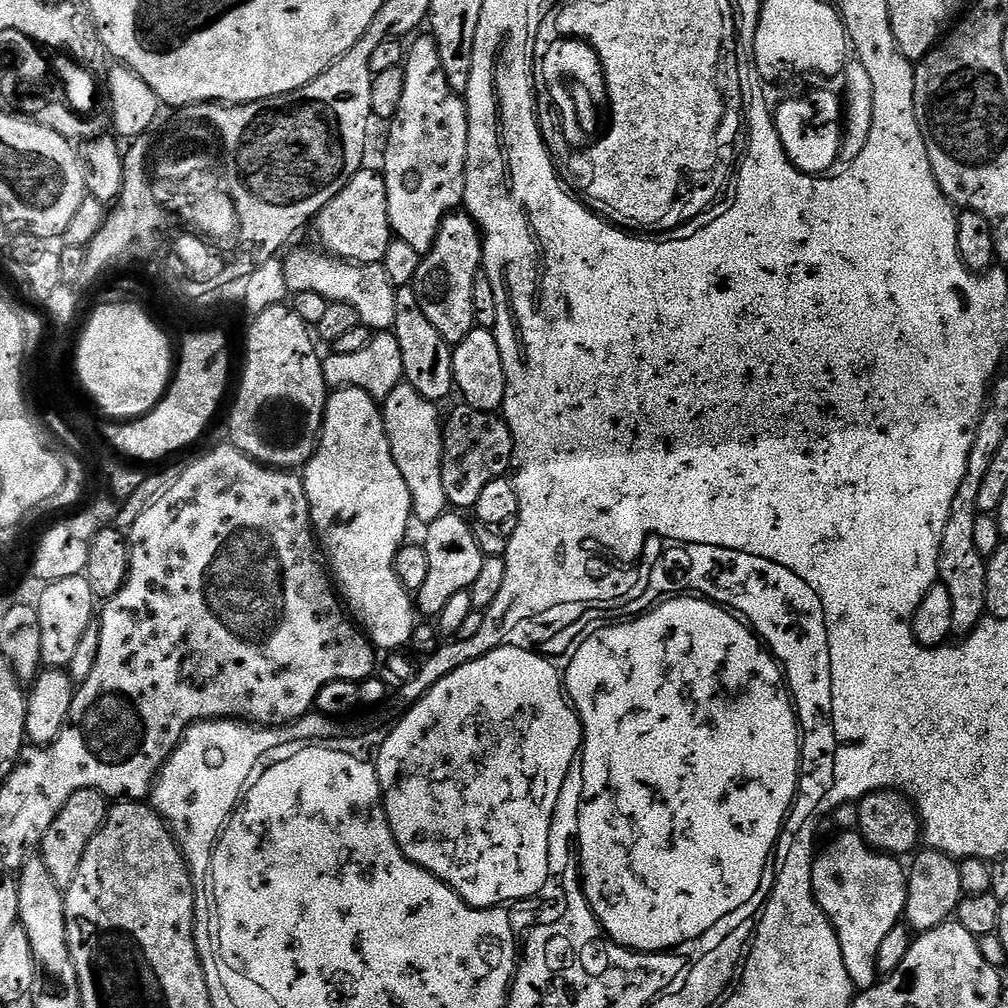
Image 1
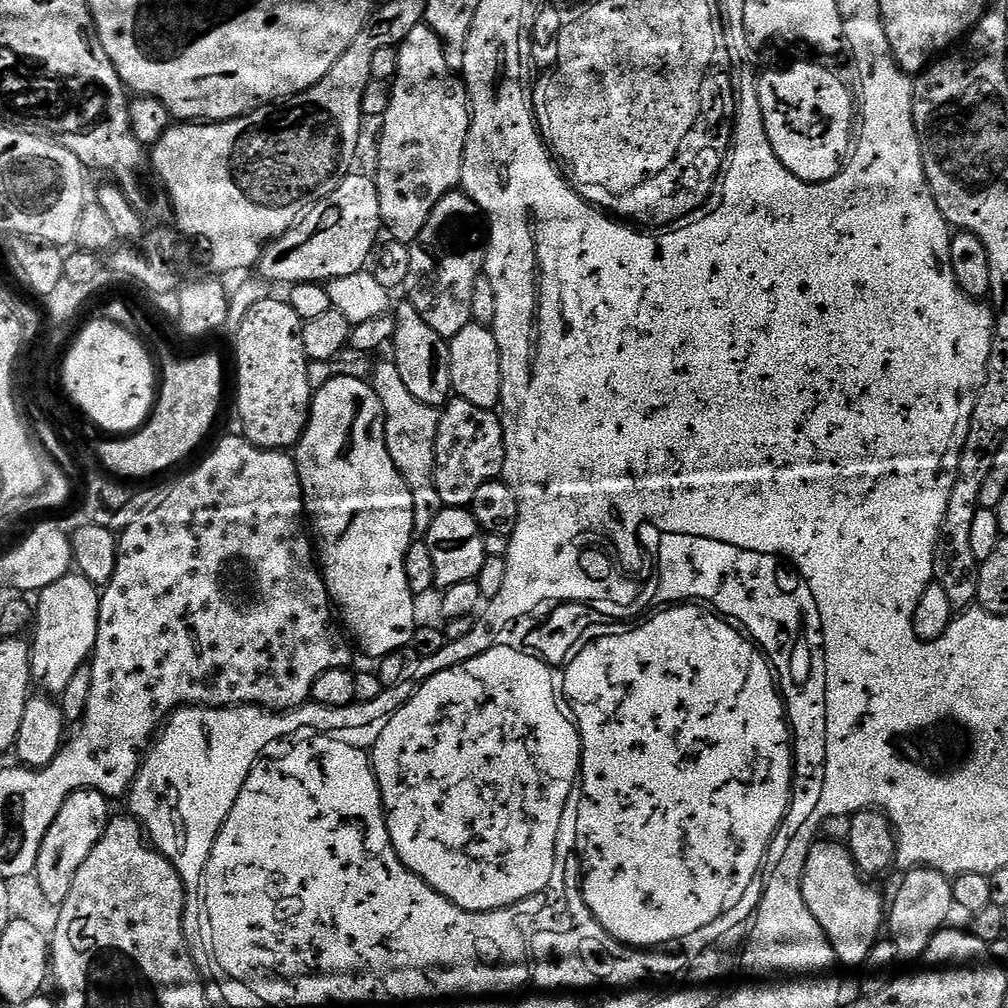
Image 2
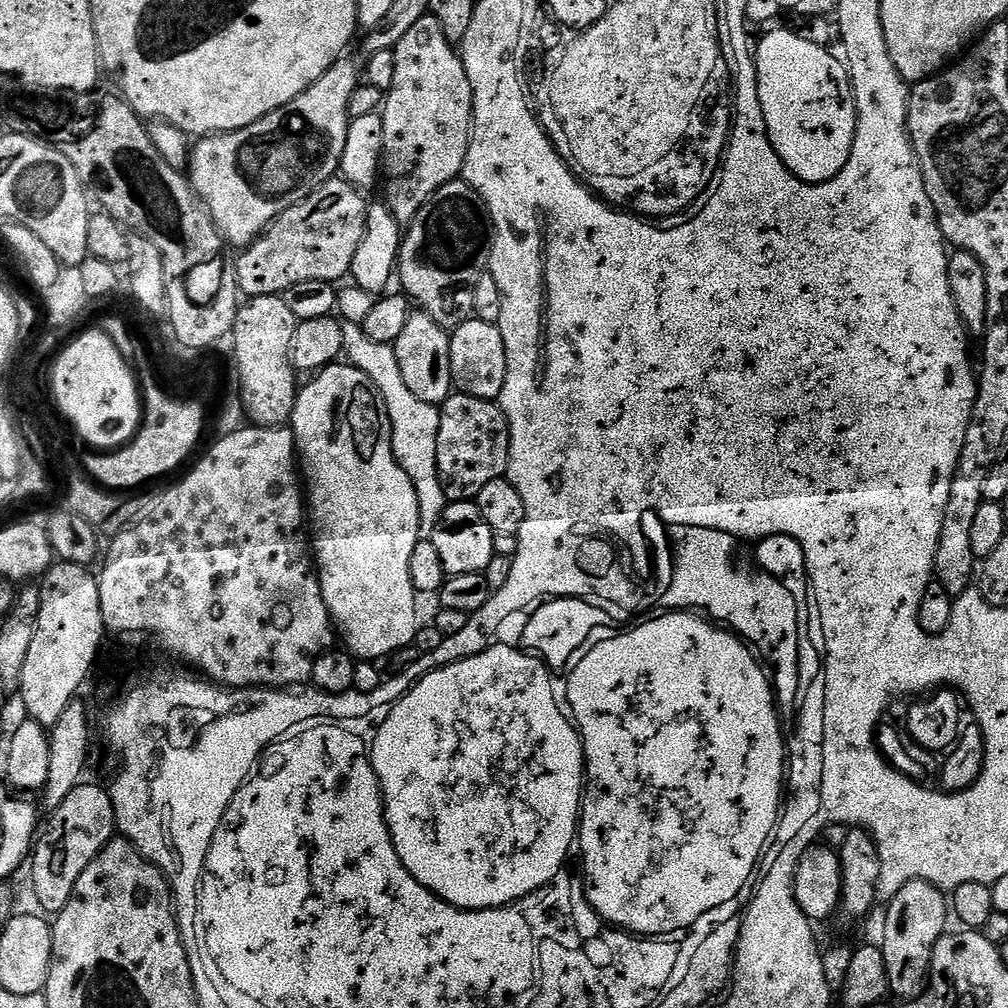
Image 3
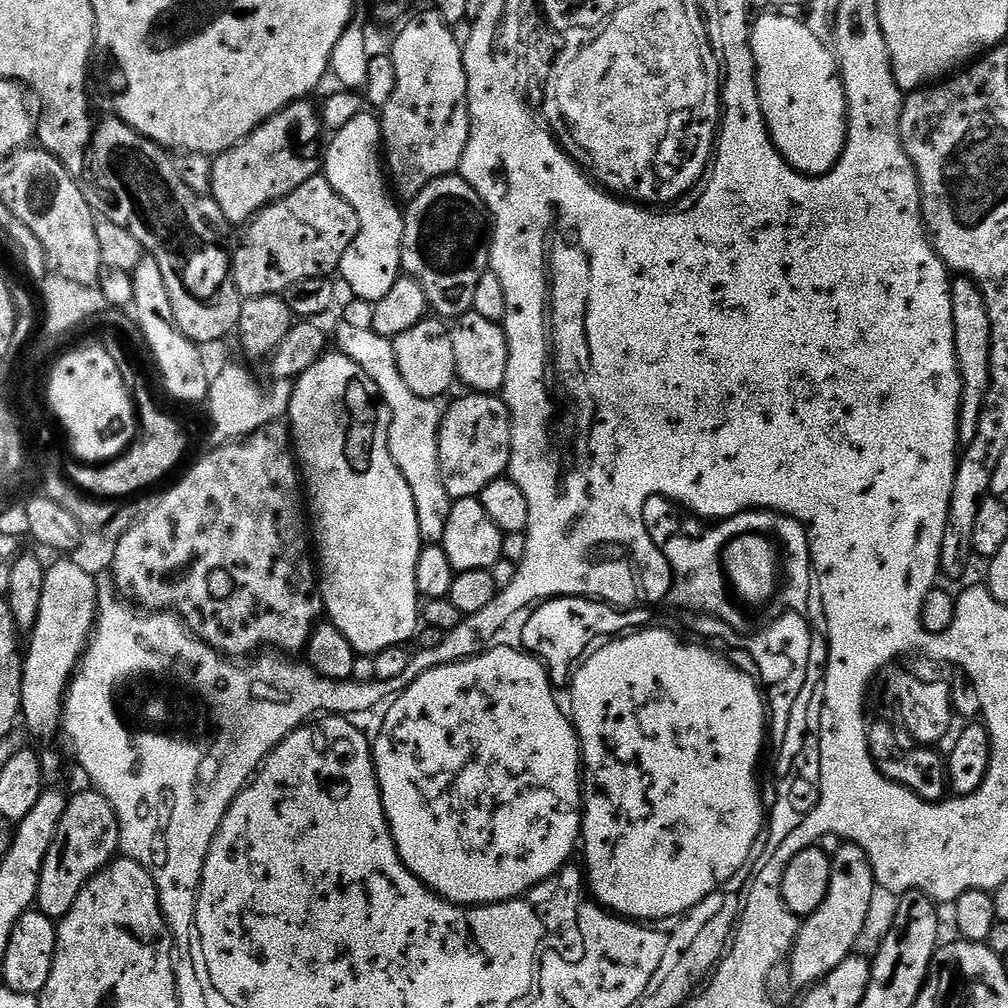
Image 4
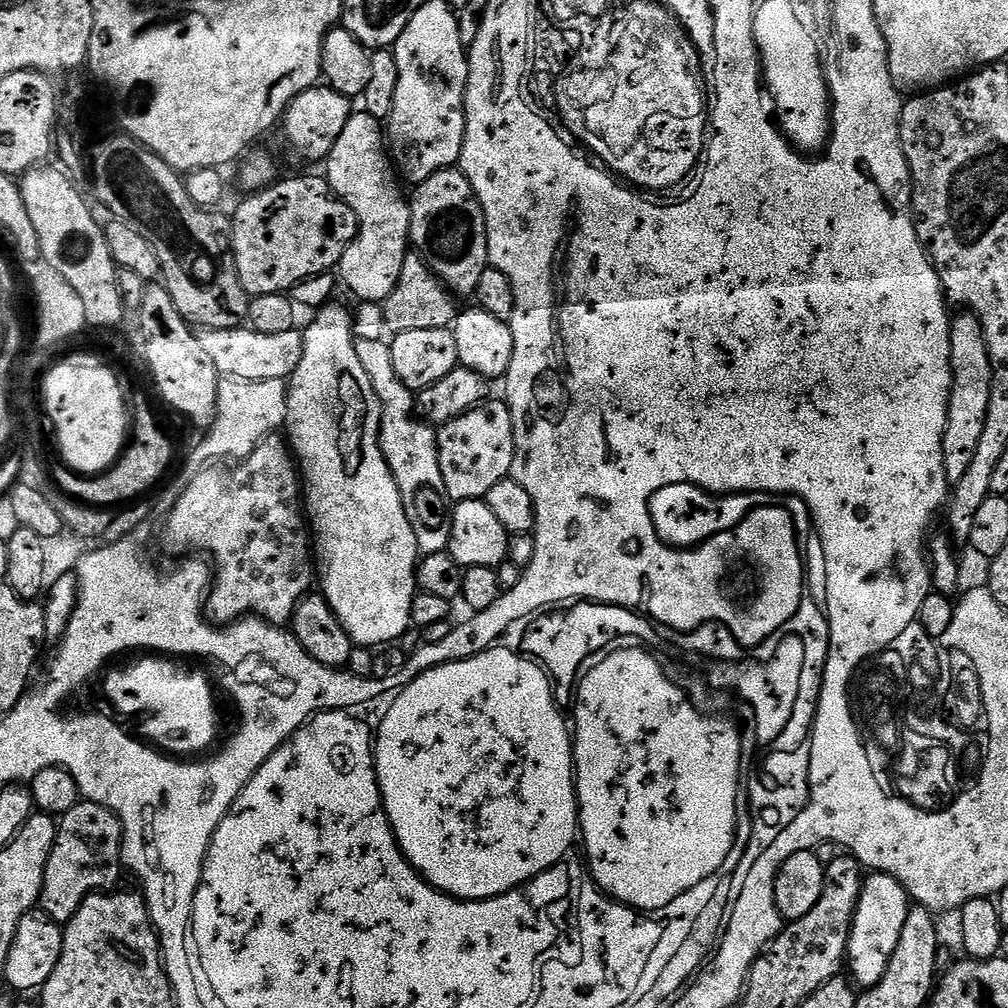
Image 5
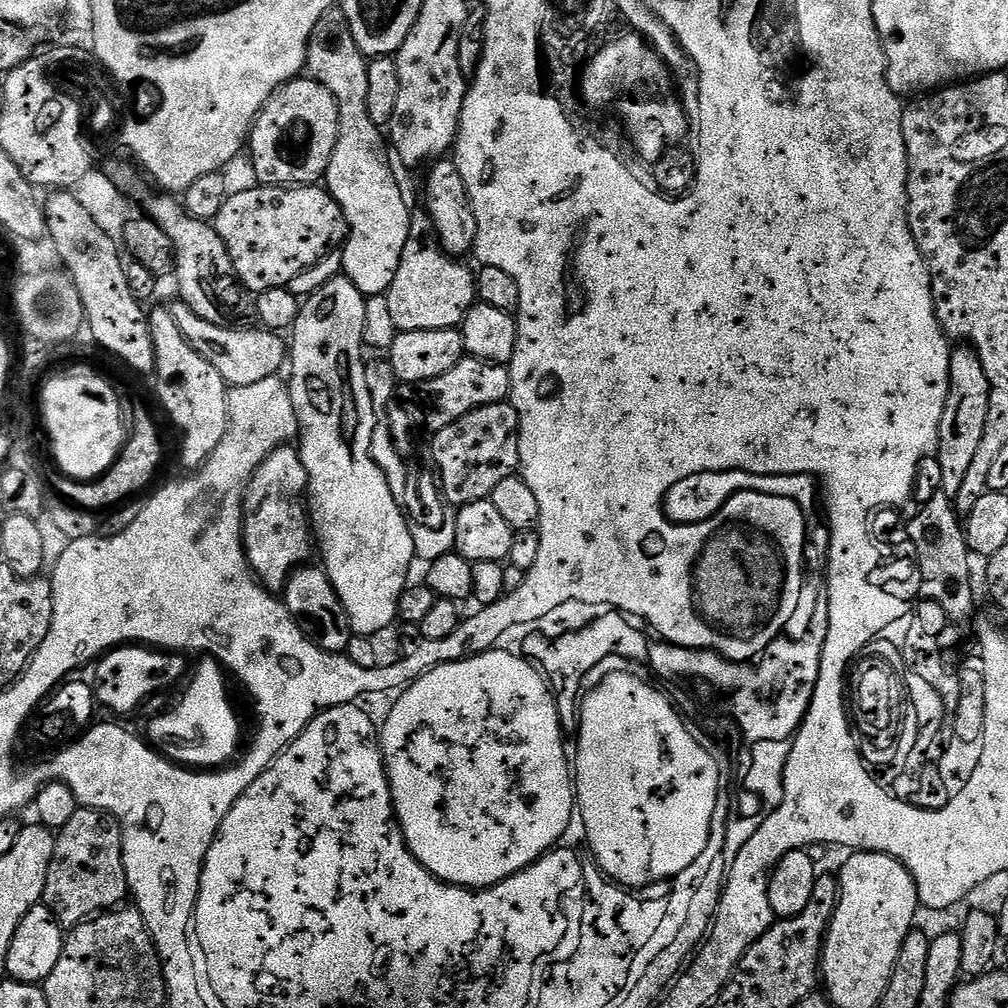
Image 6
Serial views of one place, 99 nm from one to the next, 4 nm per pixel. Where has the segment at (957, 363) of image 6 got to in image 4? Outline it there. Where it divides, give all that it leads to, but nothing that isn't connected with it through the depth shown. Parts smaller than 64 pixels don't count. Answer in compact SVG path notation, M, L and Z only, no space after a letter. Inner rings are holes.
M961 275L952 280L950 306L954 314L956 361L962 378L960 442L966 446L974 442L974 434L978 434L978 418L982 418L986 394L990 390L990 310L986 310L986 298L980 287L970 277Z

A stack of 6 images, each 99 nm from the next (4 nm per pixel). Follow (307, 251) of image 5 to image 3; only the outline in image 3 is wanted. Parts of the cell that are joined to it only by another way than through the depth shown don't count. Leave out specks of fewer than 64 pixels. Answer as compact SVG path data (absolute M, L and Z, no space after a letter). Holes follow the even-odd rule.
M333 178L327 180L321 188L315 188L305 200L299 200L294 206L290 206L290 210L286 210L275 222L269 224L258 239L237 255L240 257L236 260L236 284L245 292L245 297L278 296L297 282L340 282L343 276L345 279L352 271L352 255L362 238L368 217L369 205L364 204L359 195L363 196L347 180Z

